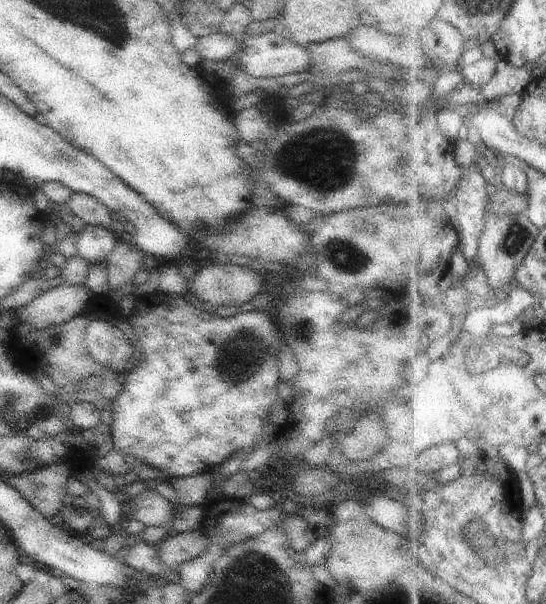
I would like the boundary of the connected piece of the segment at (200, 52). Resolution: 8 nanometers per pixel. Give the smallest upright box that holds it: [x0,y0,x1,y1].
[192,31,240,61]

